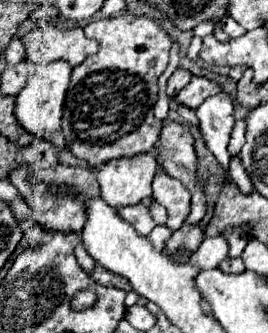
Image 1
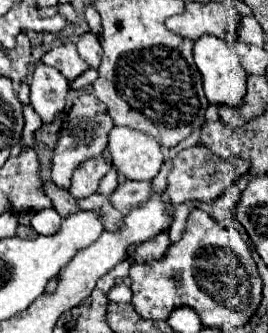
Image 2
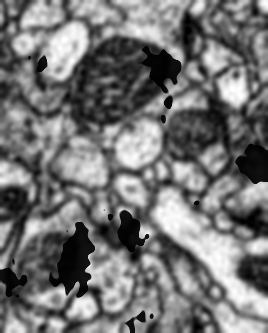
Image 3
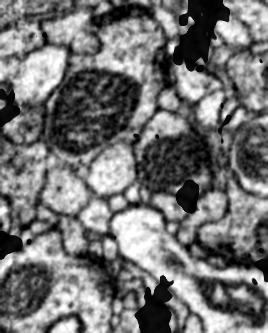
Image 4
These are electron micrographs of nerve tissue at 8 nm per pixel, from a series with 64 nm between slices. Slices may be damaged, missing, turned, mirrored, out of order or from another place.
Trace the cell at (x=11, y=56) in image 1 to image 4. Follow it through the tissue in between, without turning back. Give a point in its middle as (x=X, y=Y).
(x=20, y=41)

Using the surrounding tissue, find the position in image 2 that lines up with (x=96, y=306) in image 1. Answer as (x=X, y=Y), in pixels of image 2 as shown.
(x=161, y=286)

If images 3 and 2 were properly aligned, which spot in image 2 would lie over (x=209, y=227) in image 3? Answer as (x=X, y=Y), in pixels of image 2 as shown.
(x=59, y=227)

